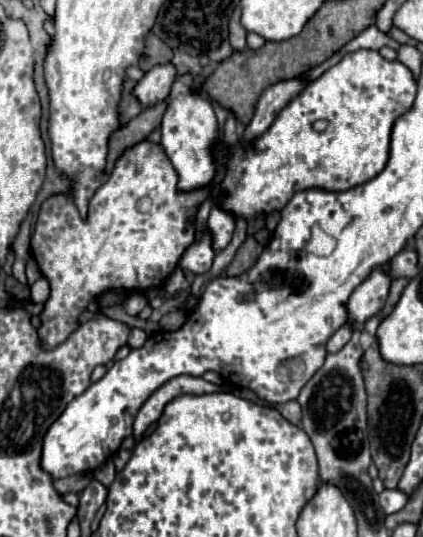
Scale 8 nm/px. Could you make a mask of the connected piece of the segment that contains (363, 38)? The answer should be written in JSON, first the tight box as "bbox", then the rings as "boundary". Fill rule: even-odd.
{"bbox":[305,24,400,80],"boundary":[[[375,24],[369,26],[367,30],[359,32],[359,34],[357,34],[349,44],[346,44],[338,53],[336,53],[333,58],[329,58],[329,60],[323,62],[321,66],[309,70],[309,72],[305,74],[305,78],[307,78],[307,80],[315,80],[315,78],[319,78],[325,70],[329,70],[333,64],[337,64],[342,57],[349,52],[355,52],[355,50],[361,49],[381,50],[383,46],[389,46],[397,51],[400,44],[388,35],[383,34]]]}

